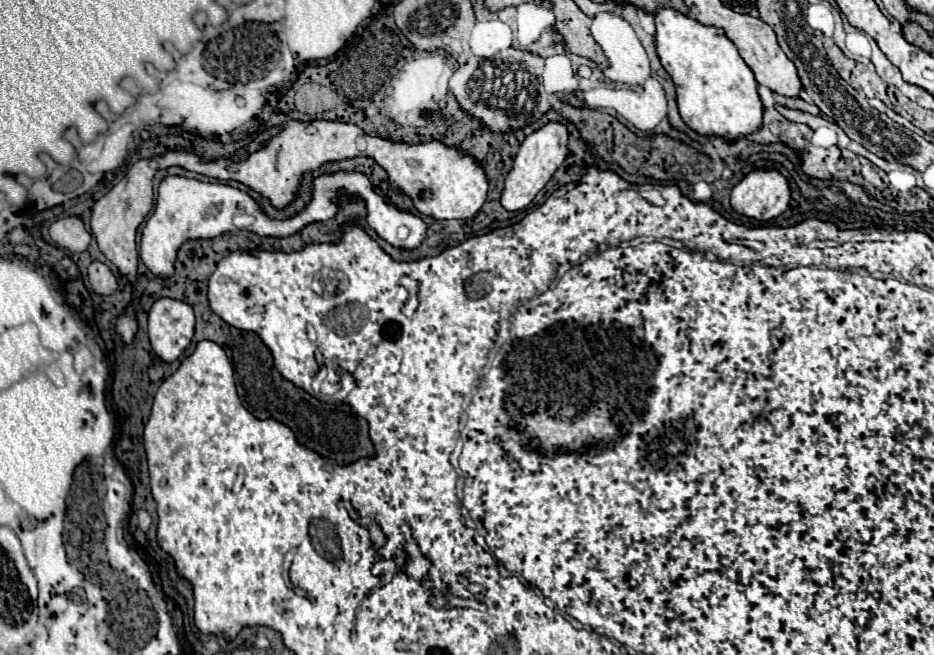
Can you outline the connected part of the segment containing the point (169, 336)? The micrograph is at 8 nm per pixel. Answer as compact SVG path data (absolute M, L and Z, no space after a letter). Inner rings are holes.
M159 298L149 310L149 340L155 354L173 362L189 346L195 332L193 308L183 300Z

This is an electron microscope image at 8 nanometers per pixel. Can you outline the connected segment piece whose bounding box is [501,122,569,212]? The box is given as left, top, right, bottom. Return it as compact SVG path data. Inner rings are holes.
M547 122L539 130L525 136L525 140L519 146L517 156L513 158L513 166L505 178L505 188L501 192L501 204L505 210L509 212L523 210L535 198L535 194L547 184L547 180L555 174L555 170L567 158L569 154L567 138L569 138L569 132L567 132L565 122Z

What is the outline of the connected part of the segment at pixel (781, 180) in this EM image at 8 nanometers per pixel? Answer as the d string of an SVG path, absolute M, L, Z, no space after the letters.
M775 166L751 170L731 192L731 206L757 220L777 218L785 212L789 200L789 180Z

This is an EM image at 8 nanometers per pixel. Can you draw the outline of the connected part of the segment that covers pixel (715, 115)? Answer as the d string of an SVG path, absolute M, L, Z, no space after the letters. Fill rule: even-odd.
M667 6L655 12L655 26L657 56L675 82L679 114L689 128L697 134L715 134L729 142L761 128L763 104L757 94L757 82L723 30L705 26Z

